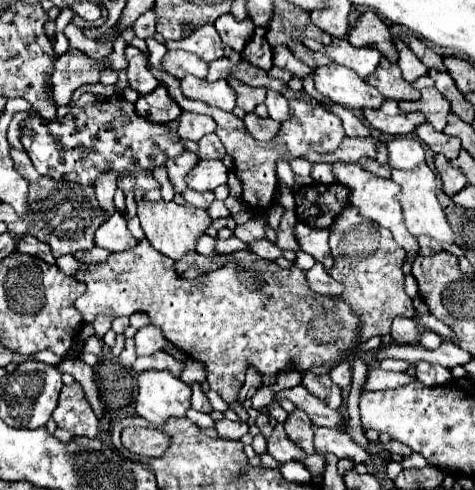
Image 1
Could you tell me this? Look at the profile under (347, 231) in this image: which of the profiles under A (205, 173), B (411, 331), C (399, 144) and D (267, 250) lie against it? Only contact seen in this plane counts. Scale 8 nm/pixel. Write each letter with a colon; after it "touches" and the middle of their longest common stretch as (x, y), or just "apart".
A: apart
B: touches (395, 317)
C: apart
D: apart

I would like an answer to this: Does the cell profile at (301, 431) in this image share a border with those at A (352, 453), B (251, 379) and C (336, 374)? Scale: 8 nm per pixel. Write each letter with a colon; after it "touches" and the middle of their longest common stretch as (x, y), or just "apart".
A: touches (313, 439)
B: apart
C: apart

